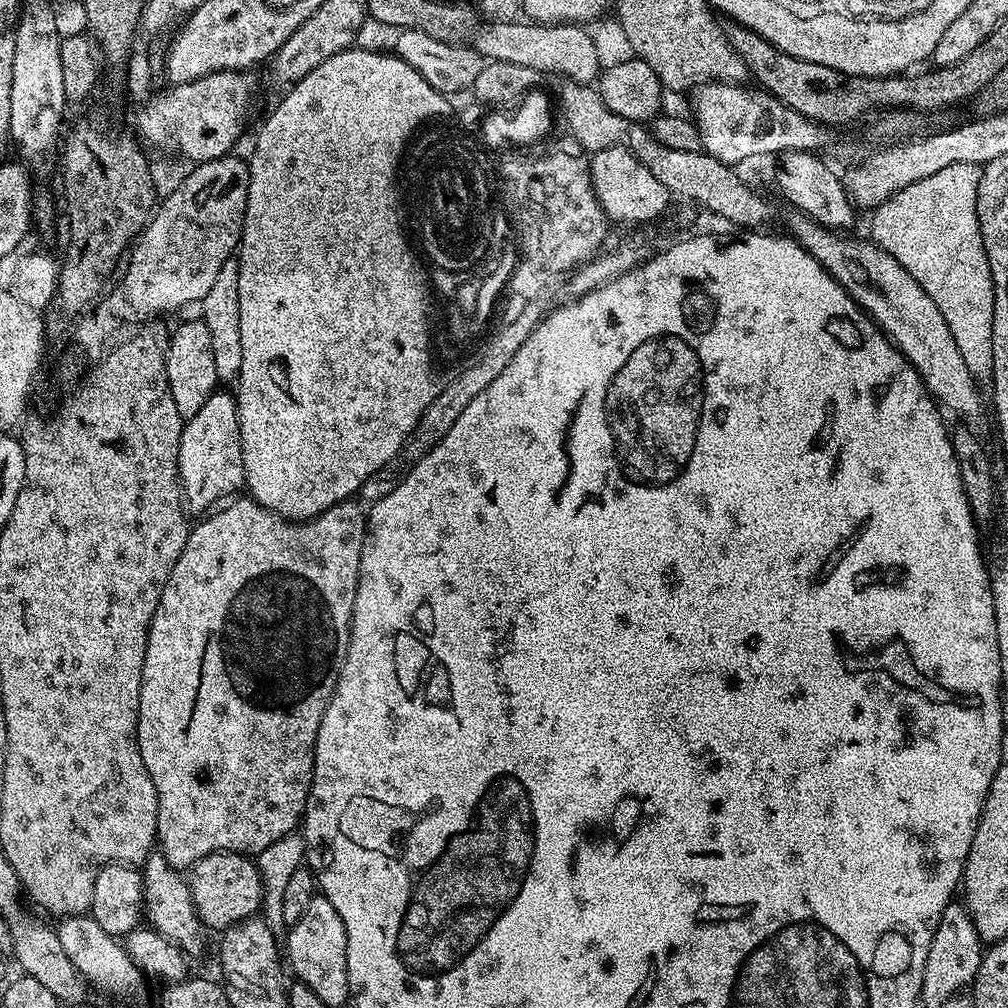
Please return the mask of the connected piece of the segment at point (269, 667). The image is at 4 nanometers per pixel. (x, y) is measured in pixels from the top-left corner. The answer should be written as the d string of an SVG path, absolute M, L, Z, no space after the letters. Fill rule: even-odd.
M240 498L229 499L223 506L205 515L201 519L205 520L189 531L186 546L182 554L178 554L174 570L170 570L170 578L158 602L158 610L154 610L154 618L148 627L148 645L142 666L140 709L136 723L136 745L140 748L142 762L146 762L146 770L158 794L158 852L177 870L190 870L211 852L257 854L283 836L297 831L304 818L312 785L318 726L322 726L322 714L326 714L326 706L336 692L336 683L348 653L348 639L352 633L352 611L366 535L365 509L360 509L361 505L355 499L343 500L330 506L330 510L313 520L297 522L266 510L257 500L236 499Z

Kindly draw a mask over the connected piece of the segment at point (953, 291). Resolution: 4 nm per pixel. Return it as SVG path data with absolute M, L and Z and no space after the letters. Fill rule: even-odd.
M955 164L946 166L946 170L938 170L938 174L930 174L930 178L922 178L922 182L906 186L871 213L870 236L874 243L908 271L910 278L914 278L914 282L918 282L930 298L934 298L934 306L942 310L942 318L946 318L946 326L950 326L950 334L954 334L954 343L962 353L970 374L977 382L988 382L994 370L994 286L976 209L981 171L978 164Z

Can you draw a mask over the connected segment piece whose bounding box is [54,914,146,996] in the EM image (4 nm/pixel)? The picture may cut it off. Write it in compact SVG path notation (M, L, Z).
M91 915L63 917L54 929L58 936L58 942L62 942L62 950L66 950L66 958L70 958L70 962L74 962L80 975L88 981L93 989L101 988L108 996L136 996L139 994L140 987L146 982L145 974L128 957L128 952L121 943L118 943L117 937L106 934L106 930L102 930L102 926L98 926L98 922L94 922Z

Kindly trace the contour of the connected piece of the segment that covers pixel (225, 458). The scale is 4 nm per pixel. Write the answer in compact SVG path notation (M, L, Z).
M231 391L213 392L210 398L206 398L202 410L186 421L178 446L178 474L182 500L189 513L207 513L225 498L239 493L236 492L239 488L241 491L245 487L238 410L236 397Z

